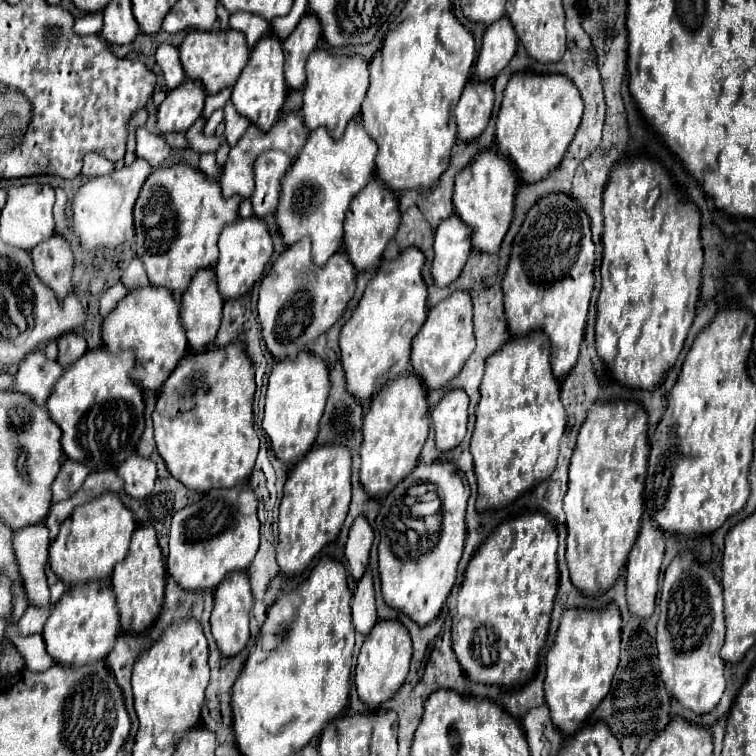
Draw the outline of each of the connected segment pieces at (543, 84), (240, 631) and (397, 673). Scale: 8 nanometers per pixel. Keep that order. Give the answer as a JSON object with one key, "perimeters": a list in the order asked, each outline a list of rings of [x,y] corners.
{"perimeters":[[[[525,74],[509,78],[497,116],[495,140],[499,152],[515,166],[523,182],[537,182],[563,160],[569,142],[581,122],[583,102],[577,86],[565,74]]],[[[231,572],[217,588],[215,588],[215,608],[211,612],[211,632],[217,642],[217,648],[223,656],[239,654],[249,640],[249,610],[253,606],[251,586],[247,572]]],[[[379,620],[373,626],[373,632],[365,636],[365,642],[357,656],[355,684],[359,698],[371,708],[377,708],[385,700],[389,700],[405,682],[409,662],[411,662],[411,638],[407,628],[399,620]]]]}

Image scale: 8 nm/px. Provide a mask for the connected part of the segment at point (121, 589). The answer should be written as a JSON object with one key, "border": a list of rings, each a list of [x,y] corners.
{"border":[[[139,524],[131,538],[131,548],[127,556],[115,566],[111,576],[111,586],[117,596],[117,608],[121,614],[121,628],[125,632],[141,632],[147,628],[163,608],[163,592],[165,592],[165,564],[163,554],[157,544],[155,530],[147,524]]]}

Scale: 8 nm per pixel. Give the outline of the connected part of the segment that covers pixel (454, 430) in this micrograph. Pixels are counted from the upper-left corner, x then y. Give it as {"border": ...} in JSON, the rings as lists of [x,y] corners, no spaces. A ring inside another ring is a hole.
{"border":[[[449,390],[439,400],[435,410],[431,410],[431,422],[435,418],[435,442],[439,450],[451,450],[465,438],[467,406],[469,396],[465,390]]]}

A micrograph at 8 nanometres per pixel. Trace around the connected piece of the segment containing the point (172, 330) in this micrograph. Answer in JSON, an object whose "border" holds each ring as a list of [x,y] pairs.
{"border":[[[145,286],[145,288],[133,290],[105,318],[105,322],[103,322],[103,344],[113,354],[119,354],[123,350],[135,350],[137,360],[135,360],[135,370],[131,374],[133,380],[145,390],[159,390],[163,386],[163,382],[169,378],[169,374],[175,370],[179,360],[187,354],[187,336],[185,336],[185,328],[181,328],[181,302],[167,288]]]}

